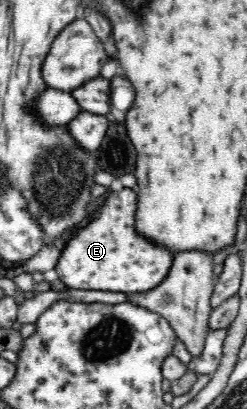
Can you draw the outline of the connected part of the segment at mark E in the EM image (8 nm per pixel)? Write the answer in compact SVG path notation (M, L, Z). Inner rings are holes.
M123 187L120 191L113 191L107 197L104 205L100 208L100 214L94 218L88 225L79 226L72 233L70 241L62 250L58 264L55 269L58 278L65 283L69 289L77 290L111 290L111 292L145 292L159 282L165 280L169 274L169 268L173 264L173 252L169 248L163 248L161 244L155 244L143 236L137 234L135 230L135 212L137 212L137 190L135 188Z

